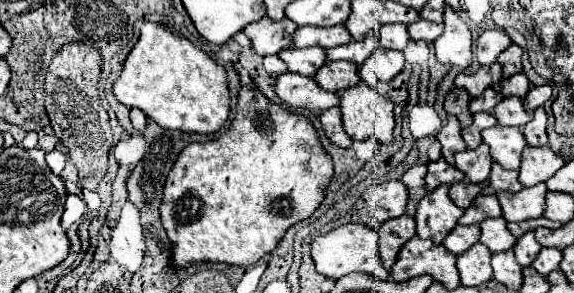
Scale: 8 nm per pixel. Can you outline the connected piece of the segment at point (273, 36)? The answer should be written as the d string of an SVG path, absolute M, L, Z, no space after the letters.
M262 17L256 23L250 23L244 33L250 37L252 47L258 55L276 55L282 49L294 45L294 33L298 25L290 19L272 21L270 17Z

